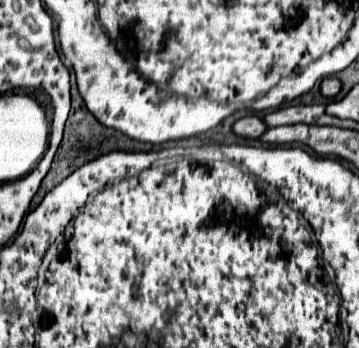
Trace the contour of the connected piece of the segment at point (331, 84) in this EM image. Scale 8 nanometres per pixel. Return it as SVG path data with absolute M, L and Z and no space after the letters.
M336 77L324 79L324 81L322 81L322 87L320 87L320 91L322 91L324 97L334 97L340 89L342 89L342 83L340 83Z

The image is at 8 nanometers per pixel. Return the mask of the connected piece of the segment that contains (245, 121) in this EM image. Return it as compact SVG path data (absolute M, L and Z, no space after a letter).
M248 115L234 123L234 133L240 137L248 137L248 139L258 139L260 135L266 133L266 129L268 127L260 115Z

